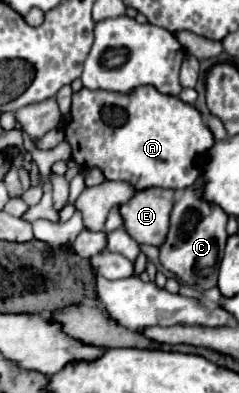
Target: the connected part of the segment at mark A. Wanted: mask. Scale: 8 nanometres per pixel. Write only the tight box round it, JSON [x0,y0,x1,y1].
[66,87,216,189]

